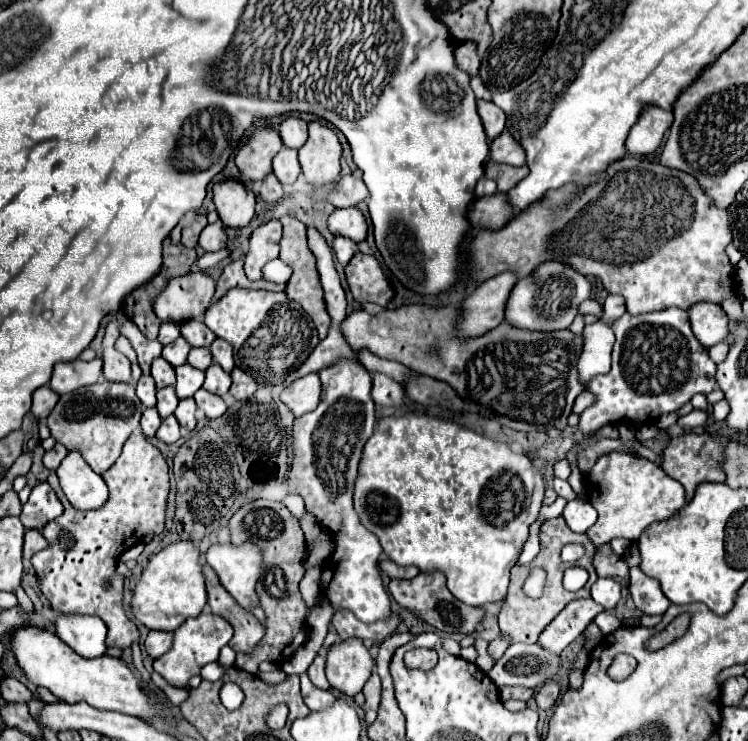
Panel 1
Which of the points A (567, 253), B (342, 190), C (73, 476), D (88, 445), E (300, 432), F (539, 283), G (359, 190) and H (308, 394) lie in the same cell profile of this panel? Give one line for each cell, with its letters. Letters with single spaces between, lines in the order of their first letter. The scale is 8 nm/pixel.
A
B G
C
D
E
F
H

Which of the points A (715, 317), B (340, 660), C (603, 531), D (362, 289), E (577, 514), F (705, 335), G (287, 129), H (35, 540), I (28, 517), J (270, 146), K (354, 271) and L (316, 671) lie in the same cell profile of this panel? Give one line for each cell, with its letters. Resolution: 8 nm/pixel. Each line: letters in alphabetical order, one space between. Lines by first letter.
A F
B
C
D K
E
G
H
I
J
L

